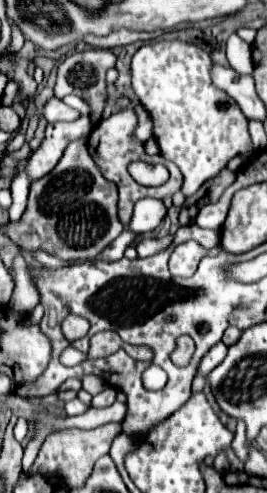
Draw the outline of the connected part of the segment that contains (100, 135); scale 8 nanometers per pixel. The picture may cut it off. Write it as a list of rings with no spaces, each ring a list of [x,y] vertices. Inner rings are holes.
[[[124,108],[122,112],[116,112],[116,114],[112,114],[110,118],[102,118],[102,120],[94,126],[94,130],[92,130],[92,134],[90,134],[90,142],[88,142],[90,154],[92,154],[94,162],[98,164],[98,168],[102,170],[104,178],[112,180],[112,182],[118,186],[118,194],[120,194],[118,216],[120,216],[120,220],[122,220],[124,226],[130,222],[132,206],[134,206],[136,200],[146,198],[146,196],[150,196],[150,198],[172,196],[172,194],[174,194],[176,190],[180,190],[180,186],[182,186],[182,174],[180,174],[180,170],[178,170],[172,162],[164,160],[162,156],[152,156],[152,158],[150,158],[150,156],[144,154],[144,146],[142,146],[140,142],[128,140],[128,138],[132,138],[134,128],[136,128],[136,114],[134,114],[132,108]],[[114,138],[118,138],[118,140],[114,142]],[[134,160],[146,160],[146,162],[162,162],[162,164],[166,164],[166,168],[170,170],[170,180],[168,180],[166,184],[158,186],[158,188],[146,188],[146,186],[140,186],[140,184],[130,176],[130,172],[128,172],[128,164],[134,162]]]

